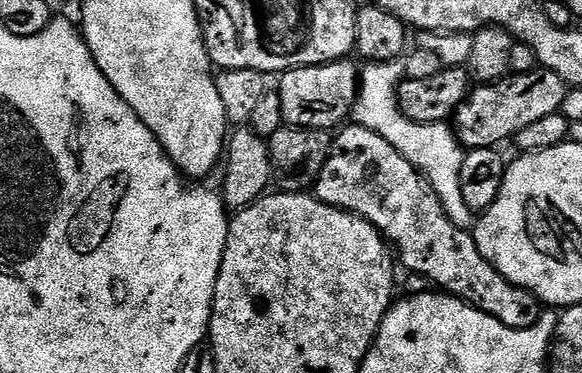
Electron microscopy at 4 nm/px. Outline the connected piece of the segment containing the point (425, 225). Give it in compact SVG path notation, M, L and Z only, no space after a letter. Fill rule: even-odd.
M343 127L343 132L335 140L329 141L326 161L322 163L322 169L318 171L312 185L314 199L365 220L392 249L397 263L399 260L408 271L431 280L434 283L431 285L435 289L466 301L509 328L532 327L540 315L538 297L505 280L480 254L473 235L467 229L465 232L462 228L454 228L453 222L442 213L443 201L431 188L429 180L425 179L418 169L412 167L388 141L367 128L349 127Z

